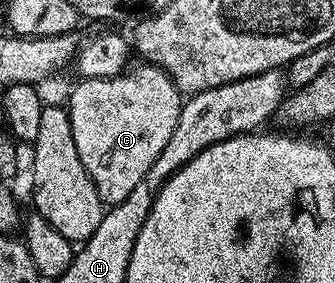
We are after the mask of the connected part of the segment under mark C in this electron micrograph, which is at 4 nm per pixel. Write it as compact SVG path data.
M133 65L127 72L113 78L86 78L77 81L77 86L66 101L70 128L74 132L74 148L78 148L78 156L90 180L94 180L94 188L98 188L98 196L104 201L105 207L116 206L126 200L130 192L134 192L138 180L142 180L142 176L150 172L150 164L154 164L162 148L166 148L166 143L174 132L174 124L178 124L182 105L180 89L160 67L139 65Z

